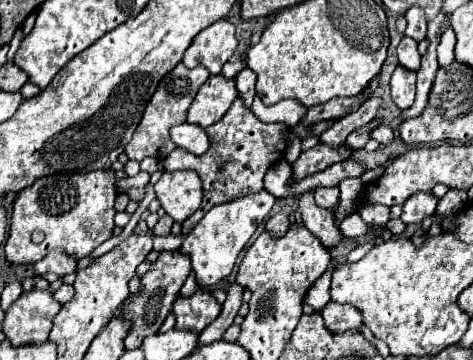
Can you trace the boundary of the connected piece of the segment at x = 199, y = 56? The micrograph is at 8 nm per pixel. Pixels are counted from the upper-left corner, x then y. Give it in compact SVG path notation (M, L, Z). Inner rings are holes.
M217 21L203 29L183 55L185 67L207 67L211 75L221 73L221 67L231 59L237 49L235 27L229 21Z

